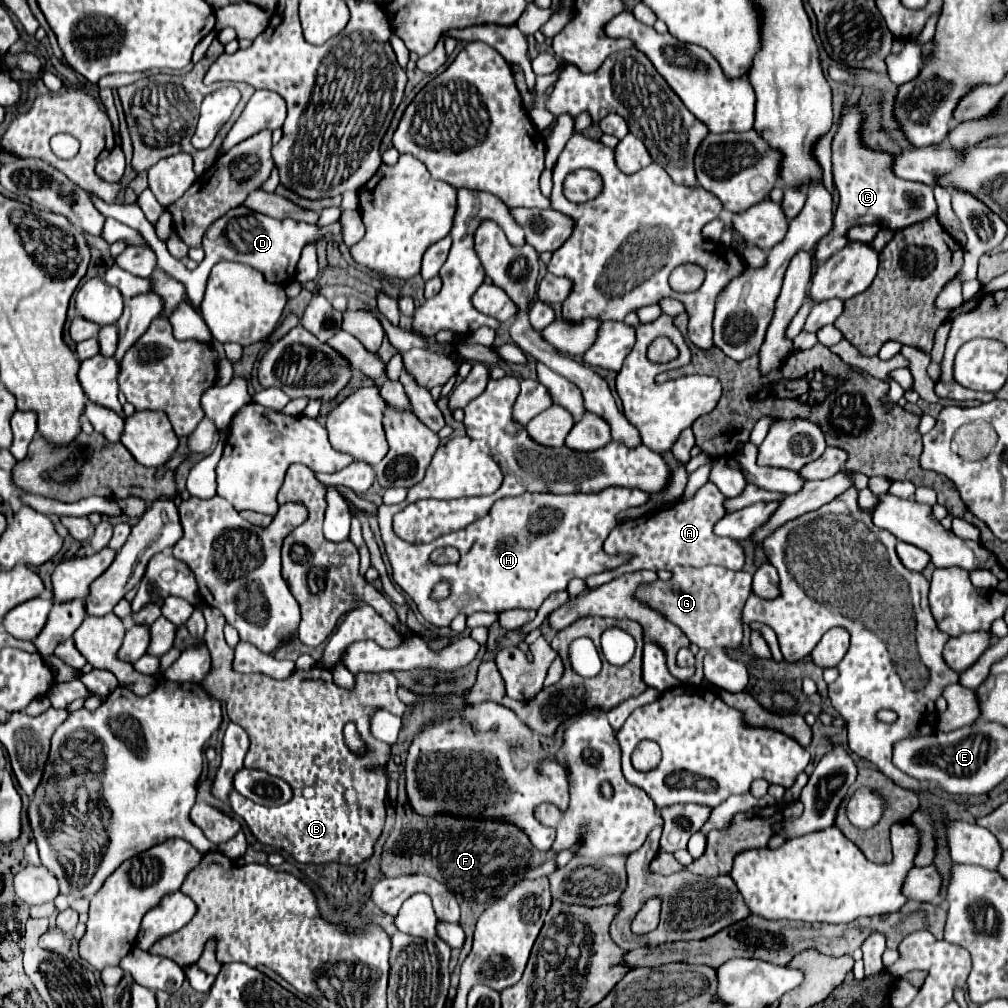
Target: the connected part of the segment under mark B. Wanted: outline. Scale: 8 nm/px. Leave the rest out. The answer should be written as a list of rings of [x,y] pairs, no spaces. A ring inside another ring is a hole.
[[[210,605],[202,607],[204,619],[208,623],[204,641],[212,655],[212,667],[210,675],[202,679],[202,687],[214,695],[214,699],[226,703],[228,717],[232,723],[240,725],[248,737],[250,737],[250,749],[246,753],[244,766],[249,769],[264,769],[270,775],[290,775],[290,785],[294,791],[294,797],[288,805],[282,805],[278,809],[266,809],[260,807],[246,797],[232,793],[230,805],[236,815],[246,817],[246,825],[252,831],[252,835],[268,847],[284,849],[290,853],[296,861],[308,861],[308,863],[342,863],[342,865],[358,865],[364,863],[374,855],[374,845],[380,839],[386,823],[386,777],[374,775],[368,771],[368,767],[380,759],[384,759],[382,751],[390,751],[390,747],[370,735],[370,727],[366,717],[374,709],[386,709],[390,713],[402,715],[406,711],[406,705],[398,699],[396,689],[396,677],[388,671],[384,673],[358,673],[356,675],[356,687],[354,689],[342,689],[334,683],[332,673],[324,667],[312,667],[308,671],[294,671],[288,679],[276,681],[266,675],[242,675],[232,671],[232,659],[234,649],[230,649],[224,641],[224,615]],[[350,717],[356,717],[360,739],[366,745],[364,755],[356,755],[350,751],[350,747],[344,741],[342,727],[350,721]]]

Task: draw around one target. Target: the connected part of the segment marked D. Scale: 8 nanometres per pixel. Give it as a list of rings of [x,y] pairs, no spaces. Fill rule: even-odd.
[[[88,191],[88,195],[90,195],[94,207],[98,207],[104,217],[112,217],[112,219],[116,219],[116,221],[120,221],[120,223],[128,223],[132,229],[136,229],[136,231],[142,233],[142,237],[148,241],[148,245],[152,247],[152,251],[154,251],[156,257],[158,257],[158,267],[164,269],[170,277],[178,279],[178,281],[186,287],[188,301],[190,301],[190,305],[194,305],[194,307],[200,305],[200,301],[202,301],[202,297],[204,297],[204,287],[206,287],[206,279],[208,279],[208,275],[210,275],[210,269],[212,269],[218,261],[248,263],[250,267],[258,269],[268,283],[288,285],[288,283],[294,279],[294,275],[296,275],[296,265],[298,265],[298,261],[300,261],[302,249],[304,249],[306,245],[310,245],[310,243],[322,241],[326,235],[338,235],[338,233],[340,233],[339,221],[332,223],[332,225],[326,225],[326,227],[318,227],[318,225],[308,225],[308,223],[300,223],[300,221],[294,221],[294,219],[274,219],[274,217],[268,217],[268,215],[262,215],[262,213],[256,213],[256,211],[250,211],[248,207],[240,205],[240,207],[234,207],[234,211],[228,211],[222,219],[214,221],[214,223],[208,227],[208,231],[206,231],[206,235],[204,235],[204,239],[202,239],[202,249],[204,249],[206,257],[204,257],[204,261],[202,261],[194,271],[188,271],[180,261],[176,261],[176,259],[168,253],[164,241],[160,241],[160,239],[156,237],[154,225],[146,219],[144,211],[142,211],[136,203],[132,203],[132,205],[128,205],[128,203],[122,205],[122,203],[118,203],[118,201],[106,203],[106,201],[98,199],[98,195],[94,195],[94,193],[90,193],[90,191]]]

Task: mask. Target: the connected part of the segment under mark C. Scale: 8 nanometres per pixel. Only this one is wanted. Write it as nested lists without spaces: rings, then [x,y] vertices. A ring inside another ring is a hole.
[[[848,109],[842,117],[842,123],[832,143],[832,173],[838,191],[838,207],[834,215],[834,229],[816,245],[814,259],[818,263],[824,263],[832,253],[840,251],[848,243],[844,233],[854,225],[878,223],[882,229],[902,231],[914,223],[938,217],[932,187],[926,187],[926,183],[898,179],[890,171],[892,157],[862,147],[858,143],[858,129],[860,129],[860,115],[856,109]]]

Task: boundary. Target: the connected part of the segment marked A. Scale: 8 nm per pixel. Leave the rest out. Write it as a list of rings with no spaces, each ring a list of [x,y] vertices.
[[[706,483],[696,491],[696,495],[690,501],[680,501],[668,511],[652,511],[648,515],[642,515],[638,519],[622,521],[618,523],[612,533],[608,535],[603,544],[603,550],[608,555],[628,555],[628,563],[616,569],[606,569],[598,575],[592,575],[586,579],[588,587],[600,587],[602,583],[616,579],[618,575],[626,571],[638,571],[638,569],[668,569],[672,567],[704,567],[704,565],[720,565],[732,571],[740,571],[744,565],[744,551],[734,539],[716,537],[712,527],[714,523],[724,515],[722,507],[724,495],[718,491],[714,483]]]

